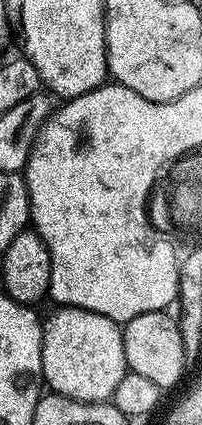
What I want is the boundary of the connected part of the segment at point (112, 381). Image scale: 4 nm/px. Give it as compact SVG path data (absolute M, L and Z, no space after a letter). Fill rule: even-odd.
M71 305L55 308L55 313L42 323L42 380L53 392L77 401L109 402L116 386L128 371L124 355L124 339L119 322L96 311L77 309Z

